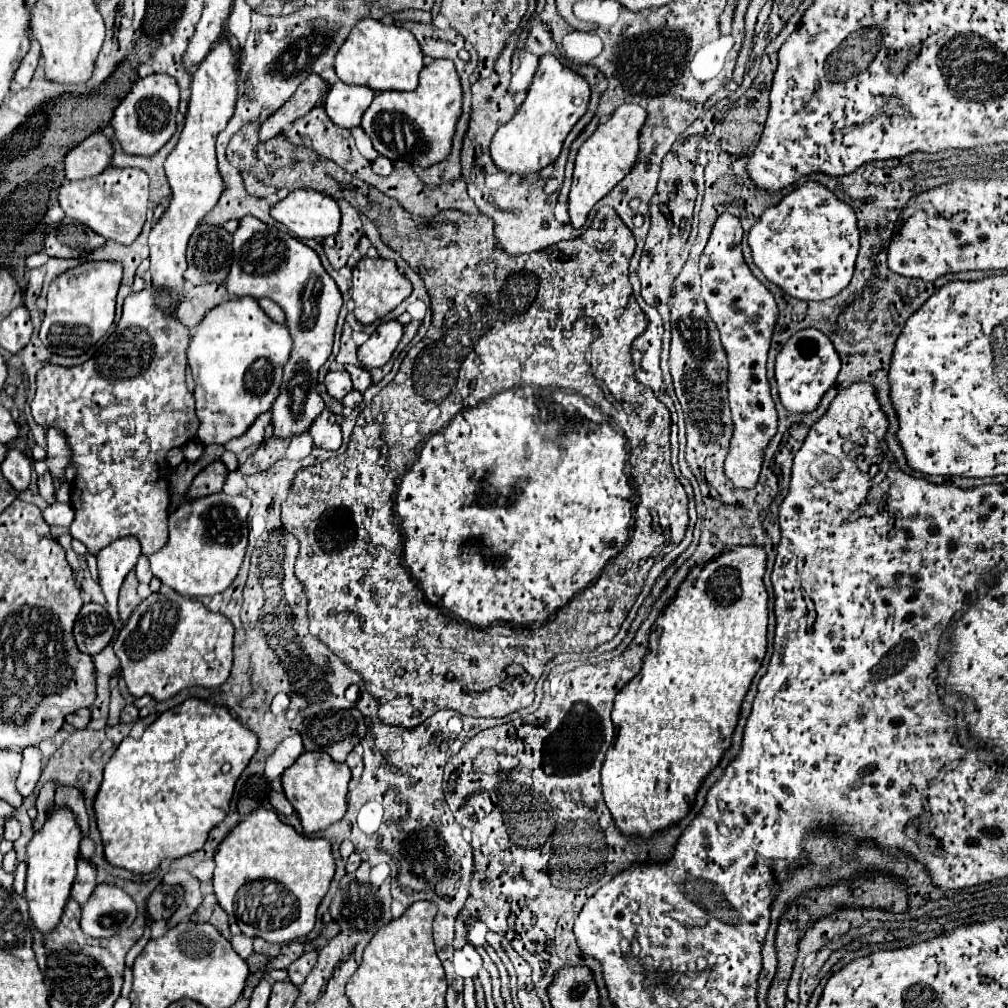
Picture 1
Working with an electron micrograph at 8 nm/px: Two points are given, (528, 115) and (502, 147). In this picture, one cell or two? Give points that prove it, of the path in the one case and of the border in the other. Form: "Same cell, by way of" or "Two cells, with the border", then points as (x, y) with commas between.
Same cell, by way of (523, 136)

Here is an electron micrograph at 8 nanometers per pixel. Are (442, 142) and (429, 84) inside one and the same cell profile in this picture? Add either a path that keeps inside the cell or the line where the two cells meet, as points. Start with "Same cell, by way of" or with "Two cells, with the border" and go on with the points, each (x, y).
Same cell, by way of (438, 113)

